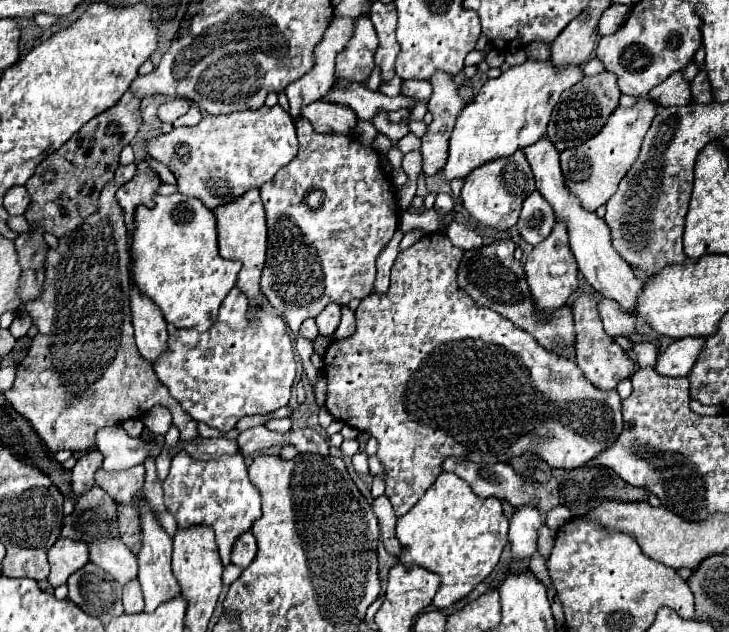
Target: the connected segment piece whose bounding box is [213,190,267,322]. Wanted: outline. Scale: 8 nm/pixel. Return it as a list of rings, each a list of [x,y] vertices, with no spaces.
[[[249,190],[249,194],[245,194],[243,198],[239,198],[239,202],[229,202],[225,206],[219,206],[217,210],[213,210],[215,218],[217,218],[217,232],[219,232],[219,254],[223,258],[231,258],[231,260],[241,260],[243,268],[239,272],[237,278],[237,288],[241,292],[247,294],[249,298],[249,322],[253,322],[257,318],[257,312],[263,308],[263,304],[267,302],[267,298],[263,298],[261,286],[259,286],[259,278],[265,266],[265,248],[267,248],[267,226],[265,226],[265,210],[259,198],[259,190]]]

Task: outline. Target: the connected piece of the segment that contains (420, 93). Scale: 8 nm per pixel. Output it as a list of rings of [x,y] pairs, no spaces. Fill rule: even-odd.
[[[407,80],[407,82],[403,82],[403,92],[405,92],[405,96],[429,100],[433,86],[429,86],[429,82],[425,82],[425,80]]]

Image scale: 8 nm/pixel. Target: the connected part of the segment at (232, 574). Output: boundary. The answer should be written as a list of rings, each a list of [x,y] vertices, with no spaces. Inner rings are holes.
[[[227,564],[225,570],[223,570],[223,584],[231,586],[231,584],[241,576],[241,572],[243,572],[243,568],[239,568],[239,566],[235,566],[235,564]]]

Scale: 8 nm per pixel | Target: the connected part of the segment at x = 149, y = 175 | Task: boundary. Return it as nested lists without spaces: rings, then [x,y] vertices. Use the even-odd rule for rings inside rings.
[[[141,160],[141,162],[135,162],[135,166],[137,166],[137,174],[117,190],[117,200],[125,212],[129,234],[133,228],[133,210],[139,204],[153,208],[153,196],[161,186],[161,178],[157,170],[151,166],[151,162]]]

